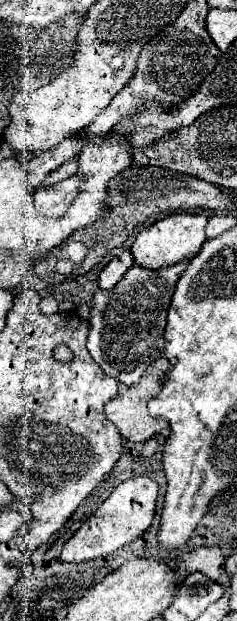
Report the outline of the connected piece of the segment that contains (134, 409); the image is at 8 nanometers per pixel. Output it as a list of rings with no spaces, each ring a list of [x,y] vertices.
[[[165,357],[157,359],[155,363],[151,363],[151,365],[145,369],[145,373],[143,373],[143,377],[141,377],[141,381],[139,381],[137,385],[131,385],[125,393],[117,395],[115,399],[111,399],[111,401],[105,405],[105,417],[107,417],[113,425],[117,425],[119,435],[121,435],[125,441],[147,441],[147,439],[155,437],[157,433],[169,429],[169,423],[167,423],[165,419],[160,417],[154,418],[147,413],[147,401],[149,401],[151,397],[159,395],[167,369],[169,369],[169,361],[167,361]]]

